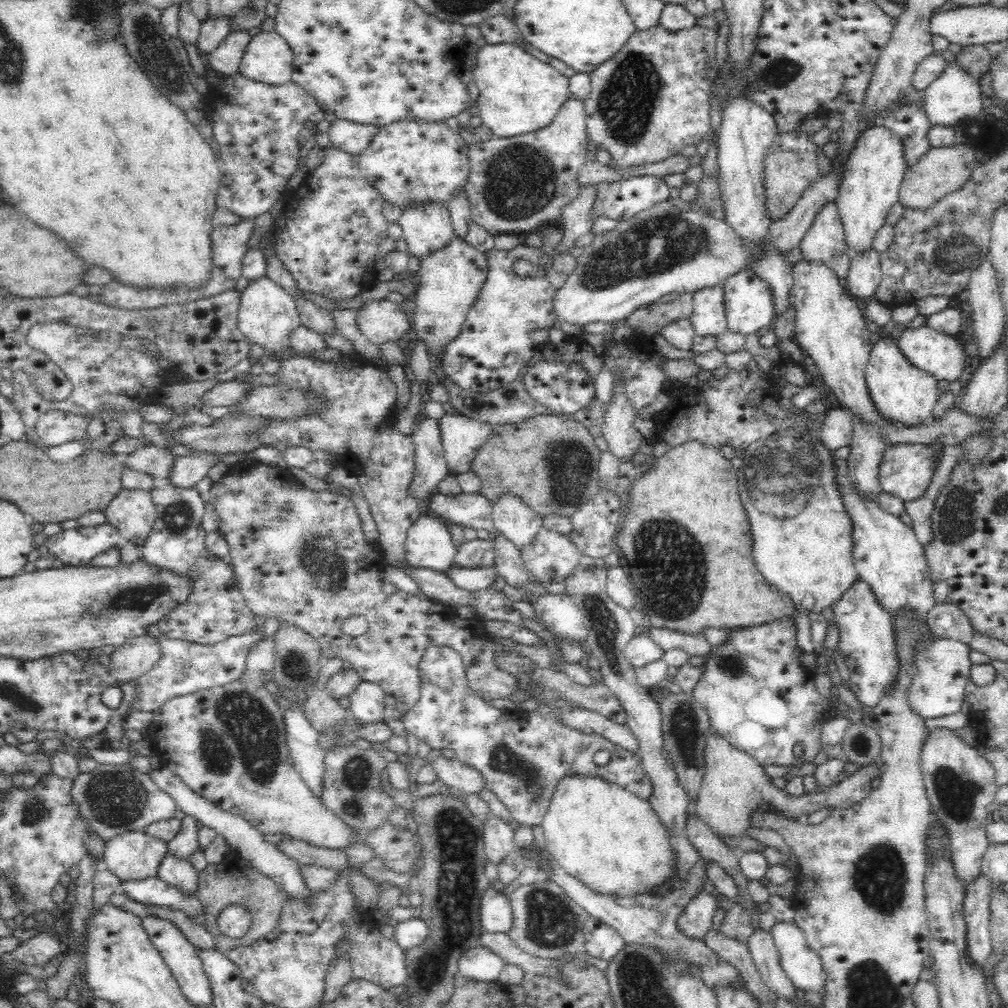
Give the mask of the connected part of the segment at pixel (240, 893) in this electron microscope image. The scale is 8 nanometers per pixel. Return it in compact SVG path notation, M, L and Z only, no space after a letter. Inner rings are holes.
M230 849L220 862L209 864L196 875L199 878L197 898L202 903L203 923L207 931L214 937L214 947L220 952L226 953L228 950L232 950L234 946L248 944L248 942L264 938L265 934L276 928L278 918L280 918L280 910L286 902L286 892L280 885L268 879L256 868L248 866L246 860L240 858L234 850ZM230 905L240 905L252 915L252 924L244 936L230 938L226 935L222 937L219 928L216 926L219 913Z

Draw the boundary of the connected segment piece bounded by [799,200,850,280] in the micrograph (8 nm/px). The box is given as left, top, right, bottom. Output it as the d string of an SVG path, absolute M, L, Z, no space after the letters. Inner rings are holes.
M834 200L818 210L810 230L799 245L804 261L824 264L824 267L844 280L849 269L850 250Z

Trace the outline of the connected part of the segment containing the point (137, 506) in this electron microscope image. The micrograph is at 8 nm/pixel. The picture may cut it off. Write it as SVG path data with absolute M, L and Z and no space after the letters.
M124 489L115 498L112 498L112 501L103 512L106 519L108 519L108 523L117 529L120 536L126 541L133 542L138 547L138 557L141 558L142 554L144 554L144 541L152 532L154 522L158 516L156 506L149 492L146 490Z

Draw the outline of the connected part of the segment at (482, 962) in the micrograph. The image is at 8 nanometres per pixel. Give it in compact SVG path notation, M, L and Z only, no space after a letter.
M475 946L467 950L458 964L459 976L470 978L475 982L497 981L505 963L500 956L485 946Z

